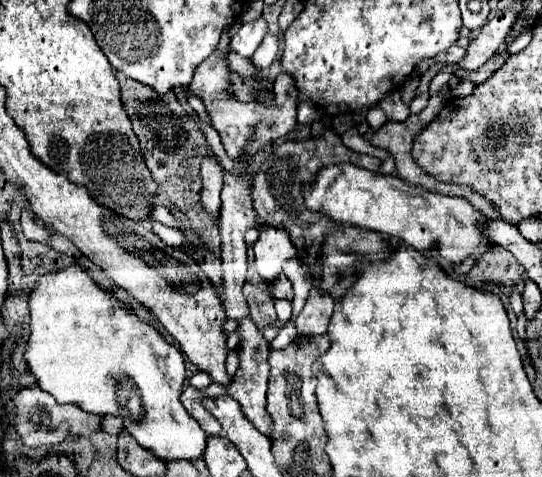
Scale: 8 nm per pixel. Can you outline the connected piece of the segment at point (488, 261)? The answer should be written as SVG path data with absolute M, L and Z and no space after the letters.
M490 244L486 248L486 252L480 256L474 270L470 272L470 278L512 286L520 280L522 274L524 274L524 268L522 268L522 264L518 264L514 260L510 250L506 250L498 244Z

